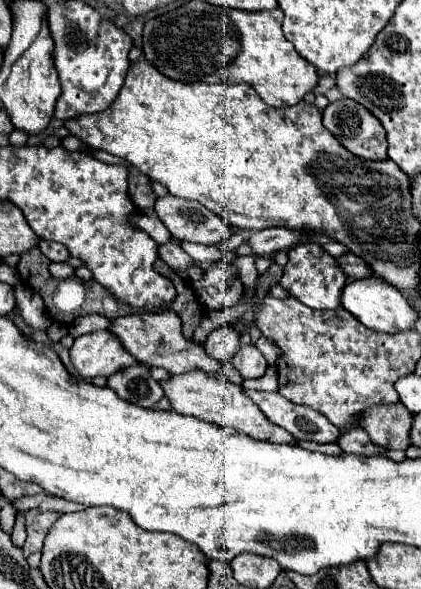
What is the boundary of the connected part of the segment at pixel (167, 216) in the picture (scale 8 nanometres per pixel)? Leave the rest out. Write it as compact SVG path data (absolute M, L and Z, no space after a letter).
M173 195L157 197L155 213L177 241L219 245L231 235L227 223L197 201L185 201Z

